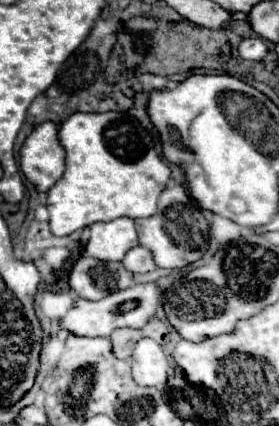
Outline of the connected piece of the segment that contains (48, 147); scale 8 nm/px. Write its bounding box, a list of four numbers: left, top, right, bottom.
[20,122,64,192]

